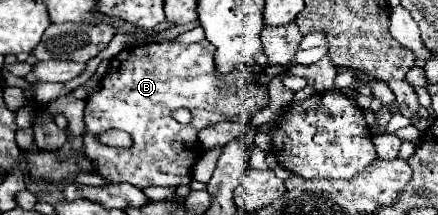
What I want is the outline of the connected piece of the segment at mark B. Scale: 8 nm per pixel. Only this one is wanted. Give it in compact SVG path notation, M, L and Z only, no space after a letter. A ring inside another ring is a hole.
M201 40L197 44L179 44L179 42L163 42L163 44L143 44L133 46L127 50L121 50L113 62L111 70L103 78L103 86L99 92L91 94L87 98L85 108L85 154L89 160L97 162L97 172L101 176L107 176L111 182L129 182L137 188L147 186L171 186L177 188L181 184L191 182L191 172L195 162L201 158L203 150L197 142L197 132L201 128L207 128L209 124L225 120L225 114L249 114L263 106L267 106L269 98L265 96L265 86L253 84L253 86L237 86L237 94L233 98L221 98L217 94L217 74L215 74L215 48ZM179 108L187 108L191 112L189 124L179 124L173 118L173 112ZM103 130L123 130L129 132L133 138L131 148L113 148L99 142L99 134Z

